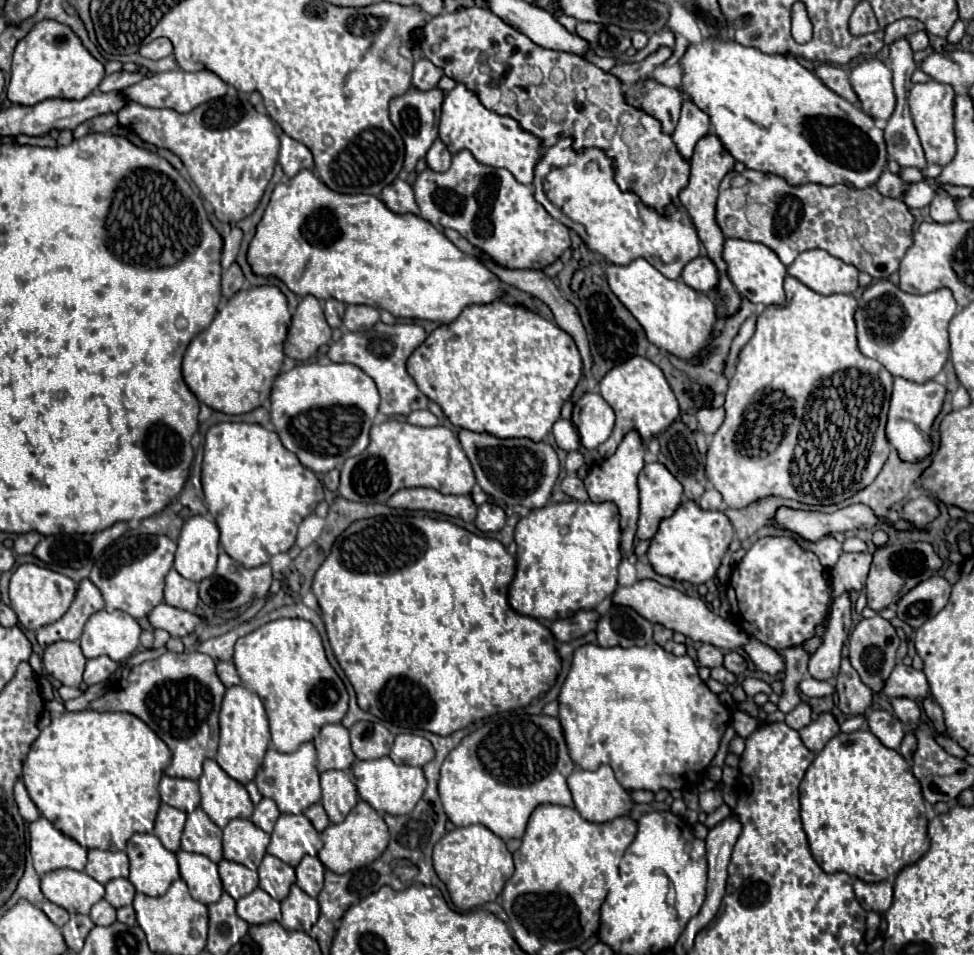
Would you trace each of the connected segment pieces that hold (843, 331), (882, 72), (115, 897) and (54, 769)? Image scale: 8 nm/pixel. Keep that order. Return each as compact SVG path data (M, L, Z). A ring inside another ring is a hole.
M786 276L784 282L786 288L786 304L782 306L768 306L760 316L756 324L756 332L750 338L750 342L742 348L736 372L730 380L728 392L726 392L726 420L718 428L718 432L712 438L710 452L706 456L706 476L714 484L714 488L722 494L724 502L730 508L746 508L752 502L758 502L768 496L778 496L778 498L790 498L808 506L830 506L844 502L852 498L856 492L866 488L868 484L874 482L878 472L882 470L888 454L890 454L890 444L886 440L884 428L886 428L886 414L888 414L888 404L890 404L890 394L892 394L892 380L894 376L876 360L866 358L856 344L856 324L854 324L854 312L856 312L856 300L850 294L818 294L810 290L808 286L800 284L796 278Z
M868 58L854 66L850 72L850 84L860 98L864 112L884 120L892 116L896 106L892 72L882 60Z
M116 878L116 880L110 880L106 884L106 900L114 906L114 908L120 908L120 906L130 906L132 900L134 900L134 886L126 880L126 878Z
M82 710L82 712L62 712L62 714L52 714L50 724L40 732L40 736L34 740L34 744L30 746L28 758L24 762L24 774L22 780L26 784L26 790L32 798L32 802L38 806L40 814L44 818L48 818L60 832L68 834L70 838L74 838L80 846L84 848L100 848L100 850L124 850L126 842L132 834L136 832L152 832L154 828L154 820L160 808L160 796L158 796L158 784L160 778L166 770L166 766L170 764L170 750L168 746L156 736L156 732L152 728L148 728L138 716L128 714L128 712L96 712L96 710Z

